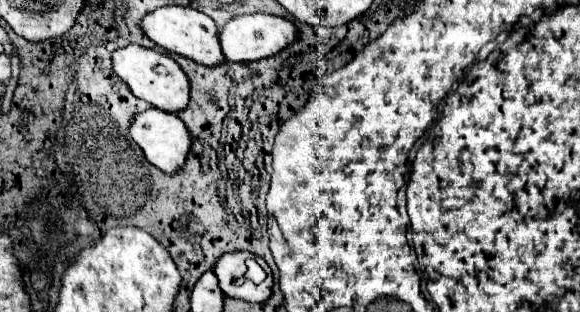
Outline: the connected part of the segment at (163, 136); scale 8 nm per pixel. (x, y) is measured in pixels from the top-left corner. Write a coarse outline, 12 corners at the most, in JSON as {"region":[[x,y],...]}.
{"region":[[136,112],[130,136],[146,160],[178,172],[190,134],[178,116]]}

